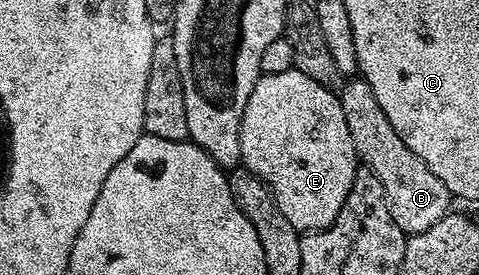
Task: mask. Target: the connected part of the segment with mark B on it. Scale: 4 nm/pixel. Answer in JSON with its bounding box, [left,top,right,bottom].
[339,77,451,236]

